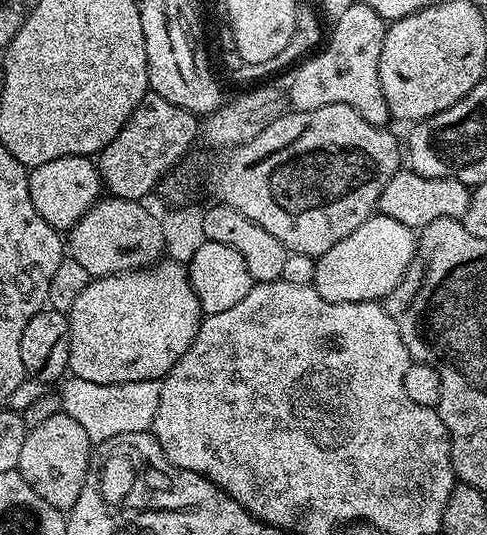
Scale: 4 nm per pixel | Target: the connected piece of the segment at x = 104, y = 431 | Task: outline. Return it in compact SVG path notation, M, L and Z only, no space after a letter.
M71 376L62 383L62 386L63 390L60 389L59 392L62 411L81 425L92 445L101 446L115 435L150 431L154 427L162 386L158 379L101 385Z

